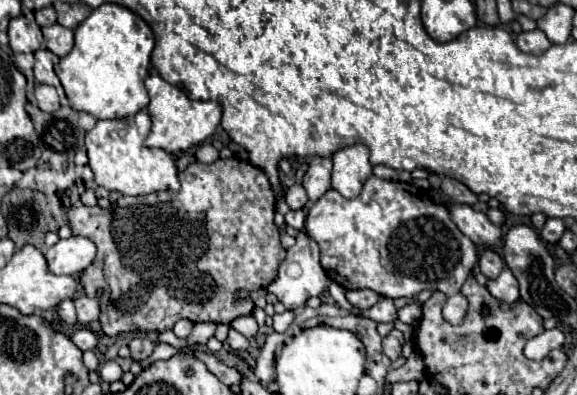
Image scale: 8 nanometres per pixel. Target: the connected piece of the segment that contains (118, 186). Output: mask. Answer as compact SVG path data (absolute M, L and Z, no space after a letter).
M146 109L135 116L98 120L96 126L85 136L85 149L90 158L90 168L94 172L96 184L106 190L116 190L126 196L152 194L162 190L180 190L180 182L176 176L176 164L172 156L160 148L146 148L144 141L151 130L151 118Z

